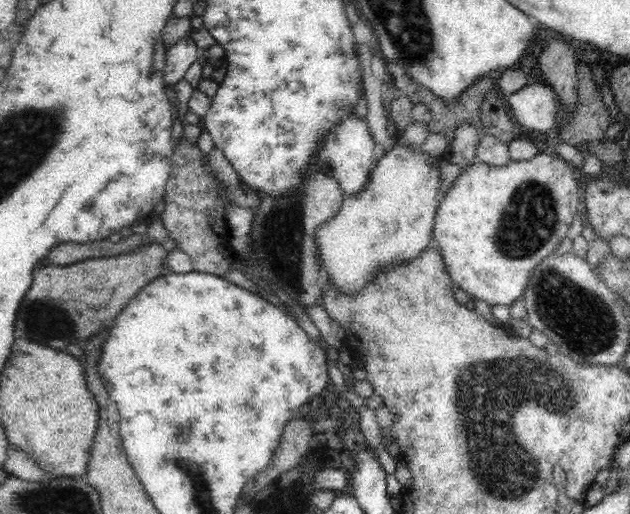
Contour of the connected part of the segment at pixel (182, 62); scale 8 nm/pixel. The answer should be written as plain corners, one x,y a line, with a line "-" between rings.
196,18
196,23
191,23
191,29
179,39
170,49
167,49
167,58
165,61
165,68
164,68
164,83
165,84
175,84
183,79
185,73
188,71
190,65
192,65
197,59
199,59
199,54
202,51
200,47
196,45
194,41
193,35
198,32
200,29
203,28
203,23
198,23
198,18

